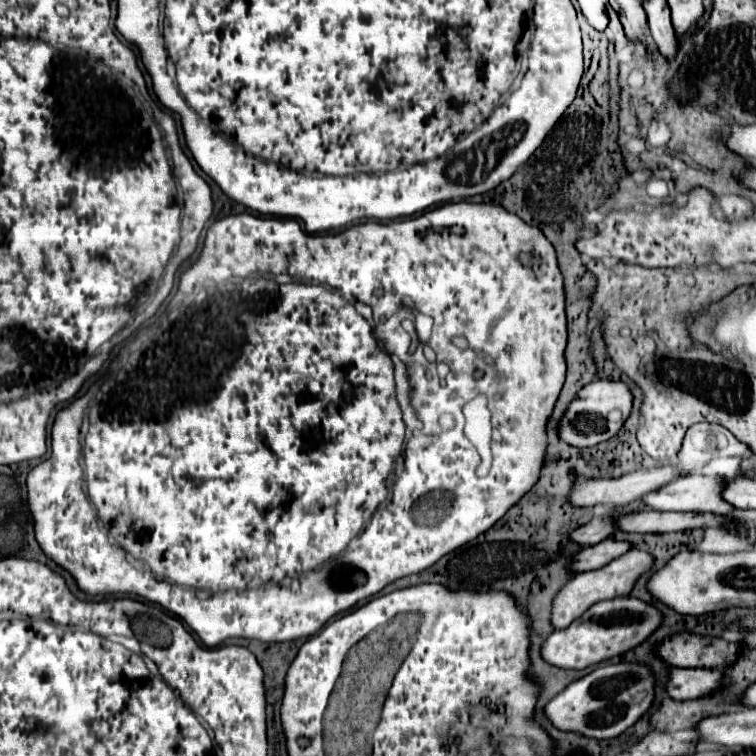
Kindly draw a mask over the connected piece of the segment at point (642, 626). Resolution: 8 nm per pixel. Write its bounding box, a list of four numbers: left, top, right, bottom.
[543,597,663,669]

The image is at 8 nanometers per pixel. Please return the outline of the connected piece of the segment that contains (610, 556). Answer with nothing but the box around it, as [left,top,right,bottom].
[571,539,631,571]

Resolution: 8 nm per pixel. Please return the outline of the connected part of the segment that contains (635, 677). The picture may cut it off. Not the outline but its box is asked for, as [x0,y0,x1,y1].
[545,663,657,739]

